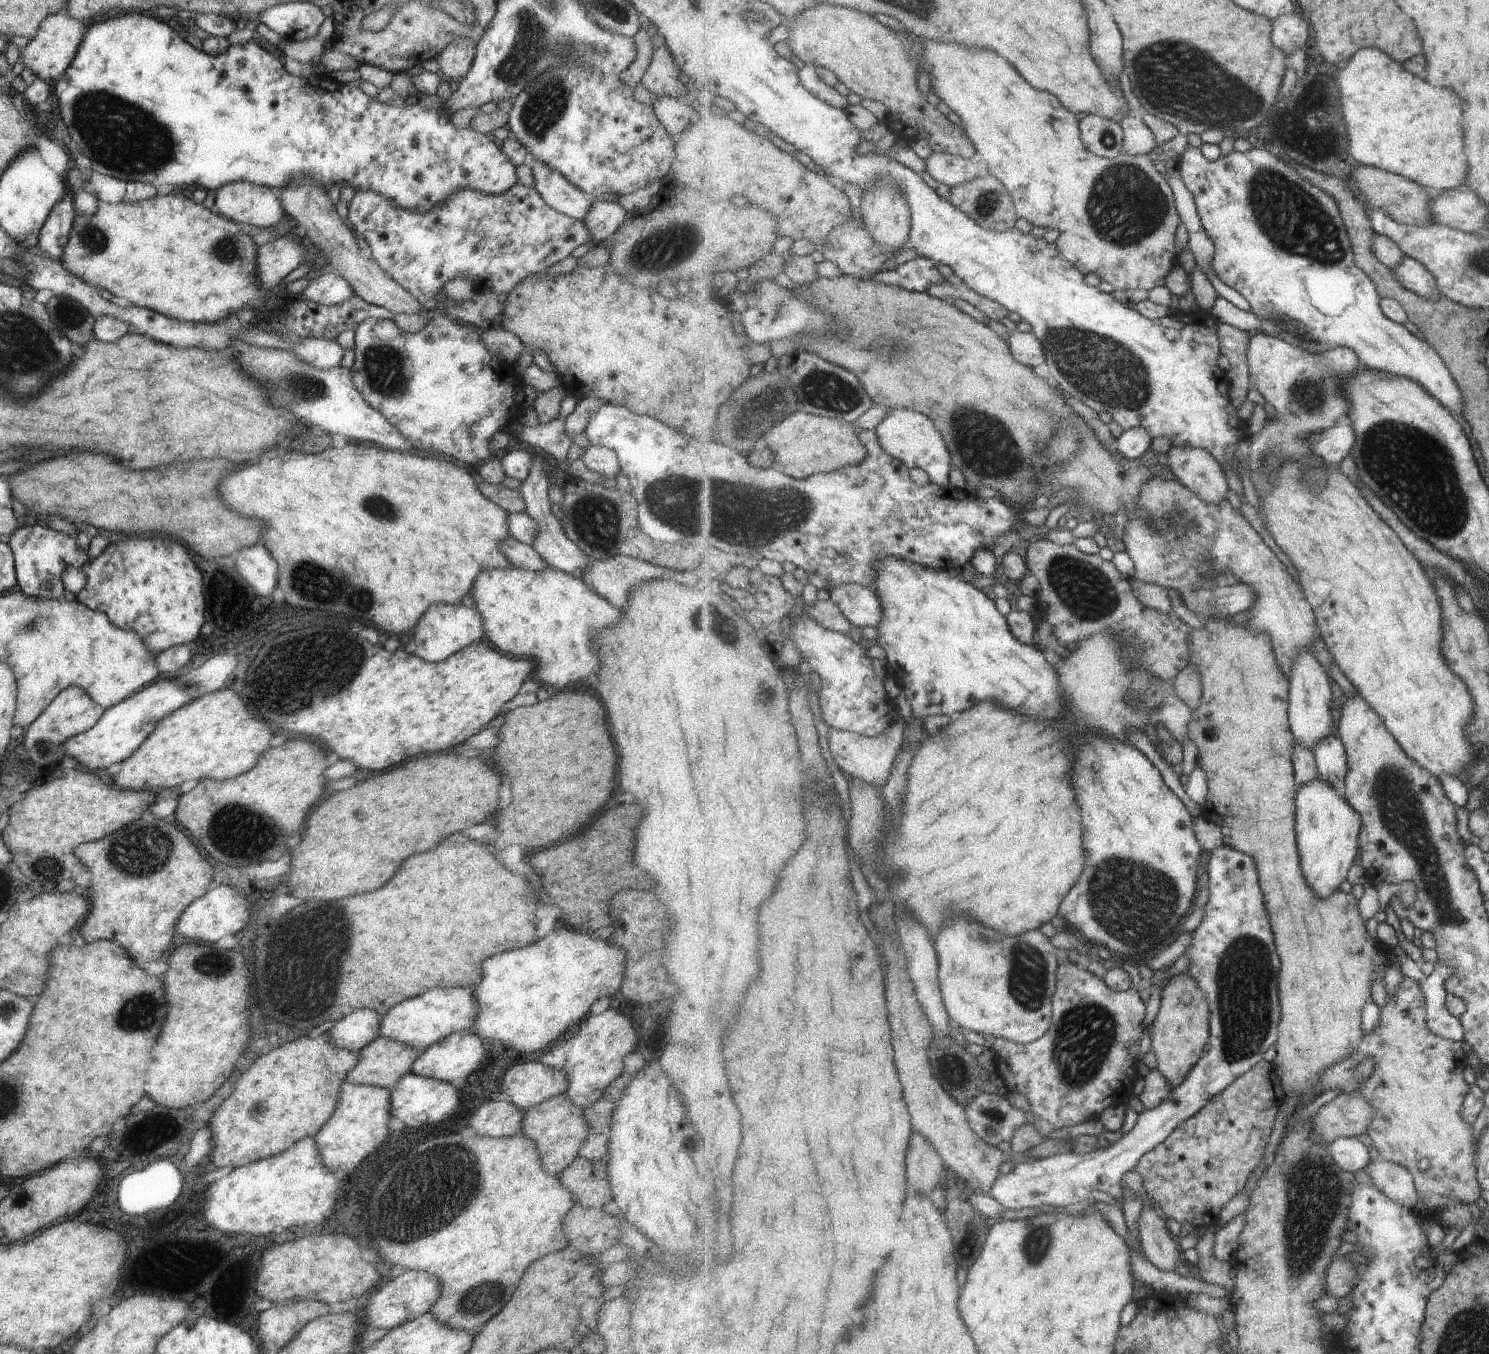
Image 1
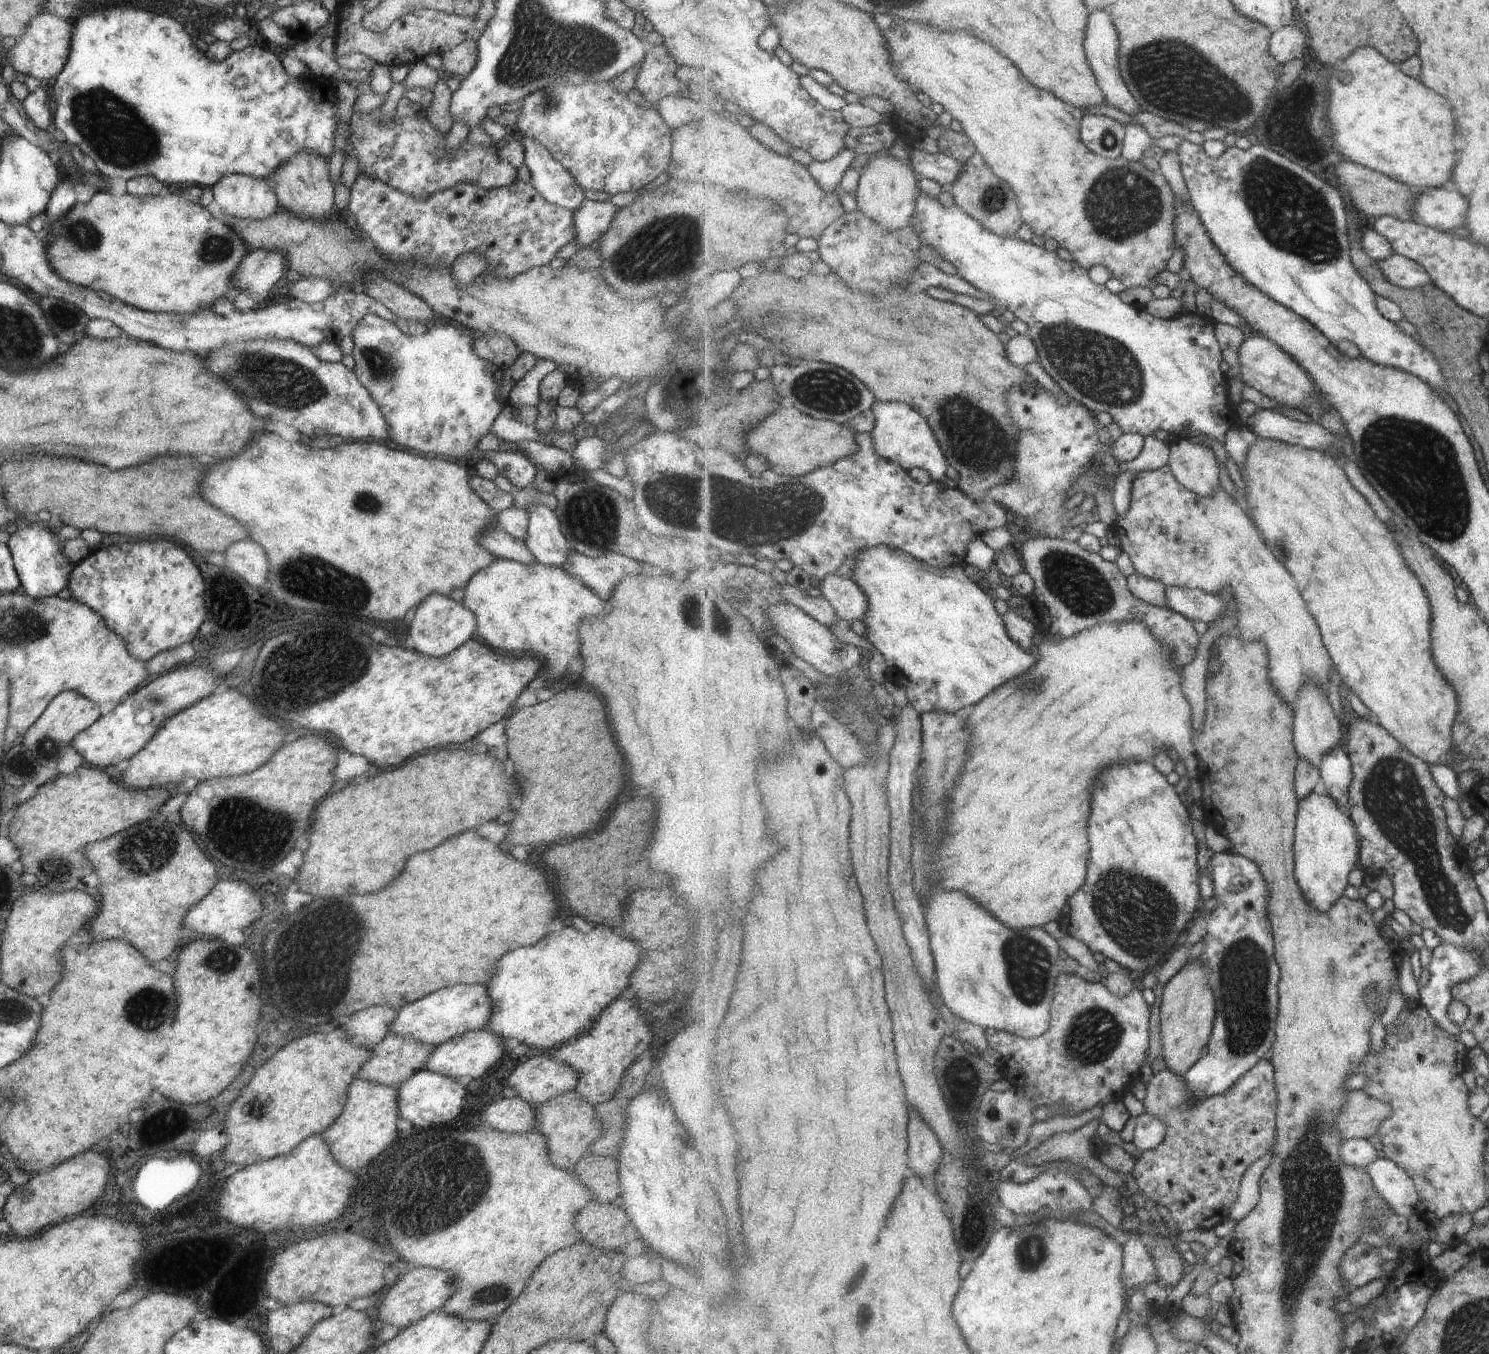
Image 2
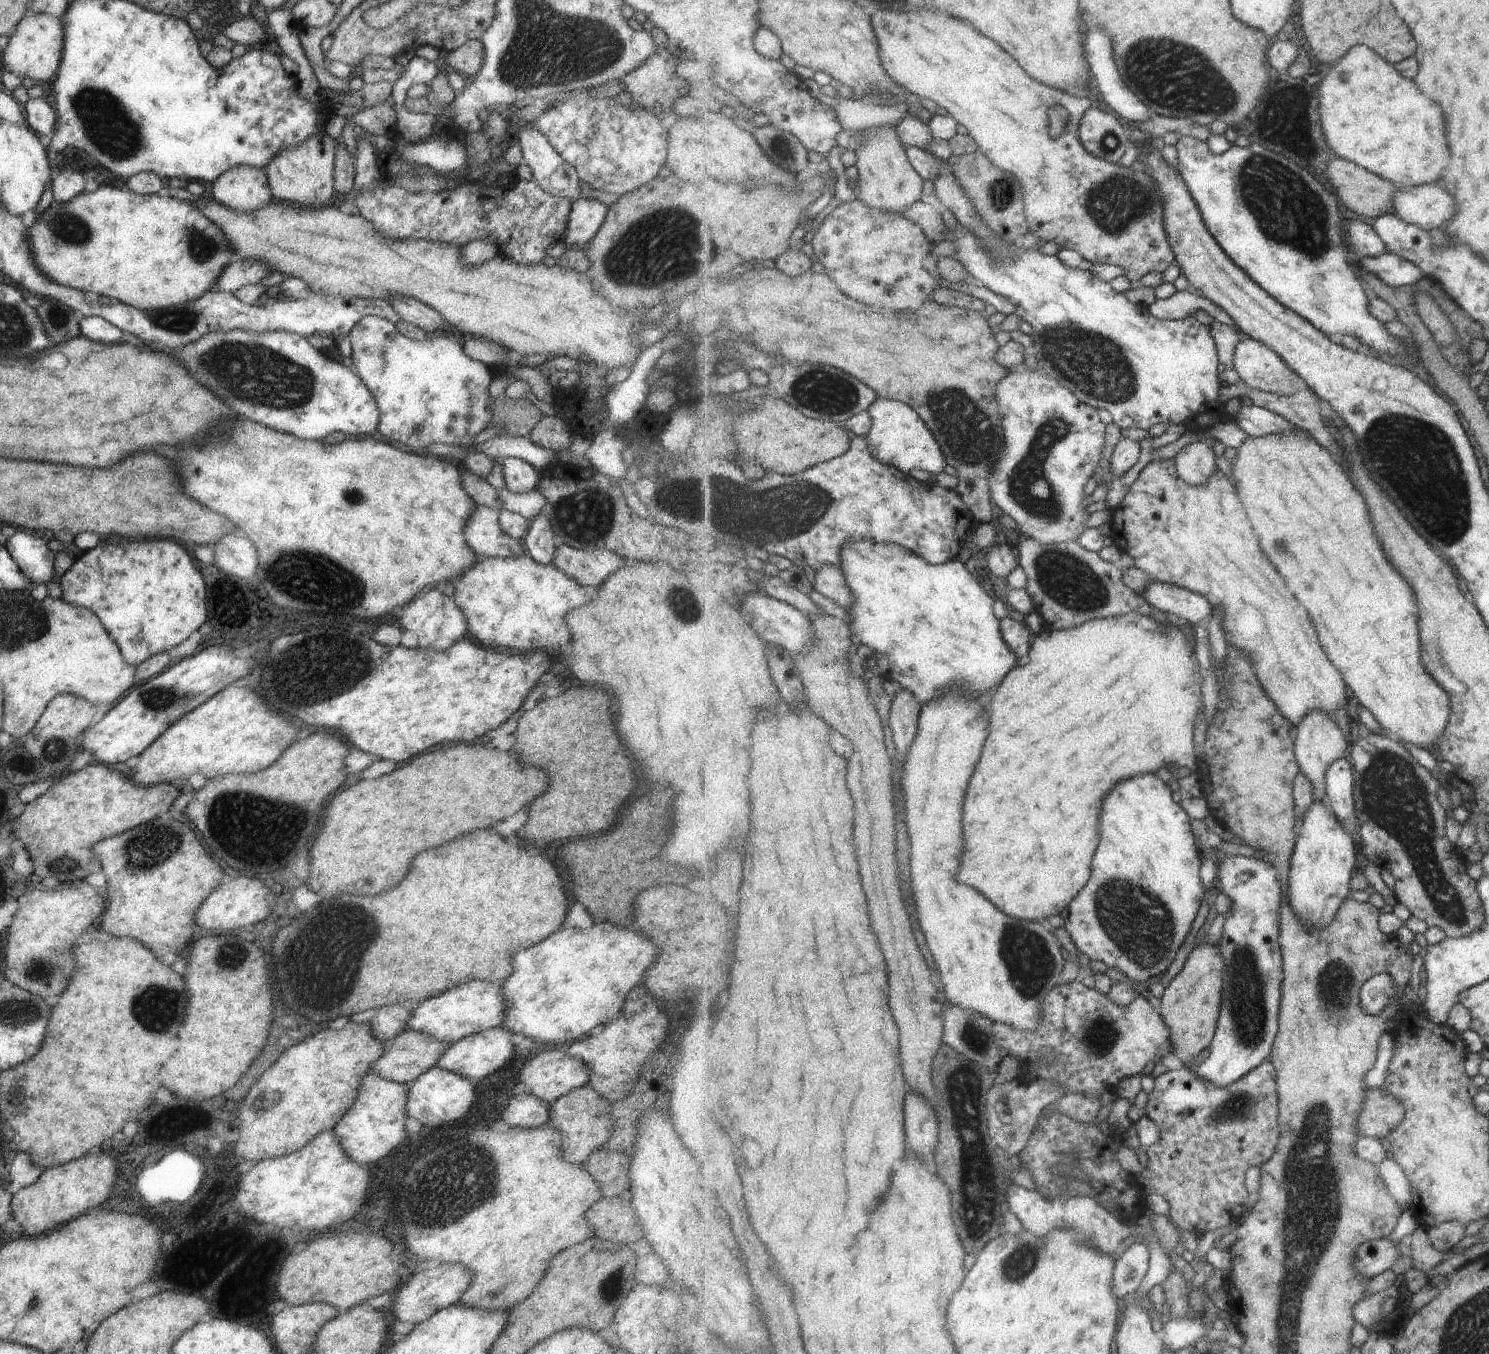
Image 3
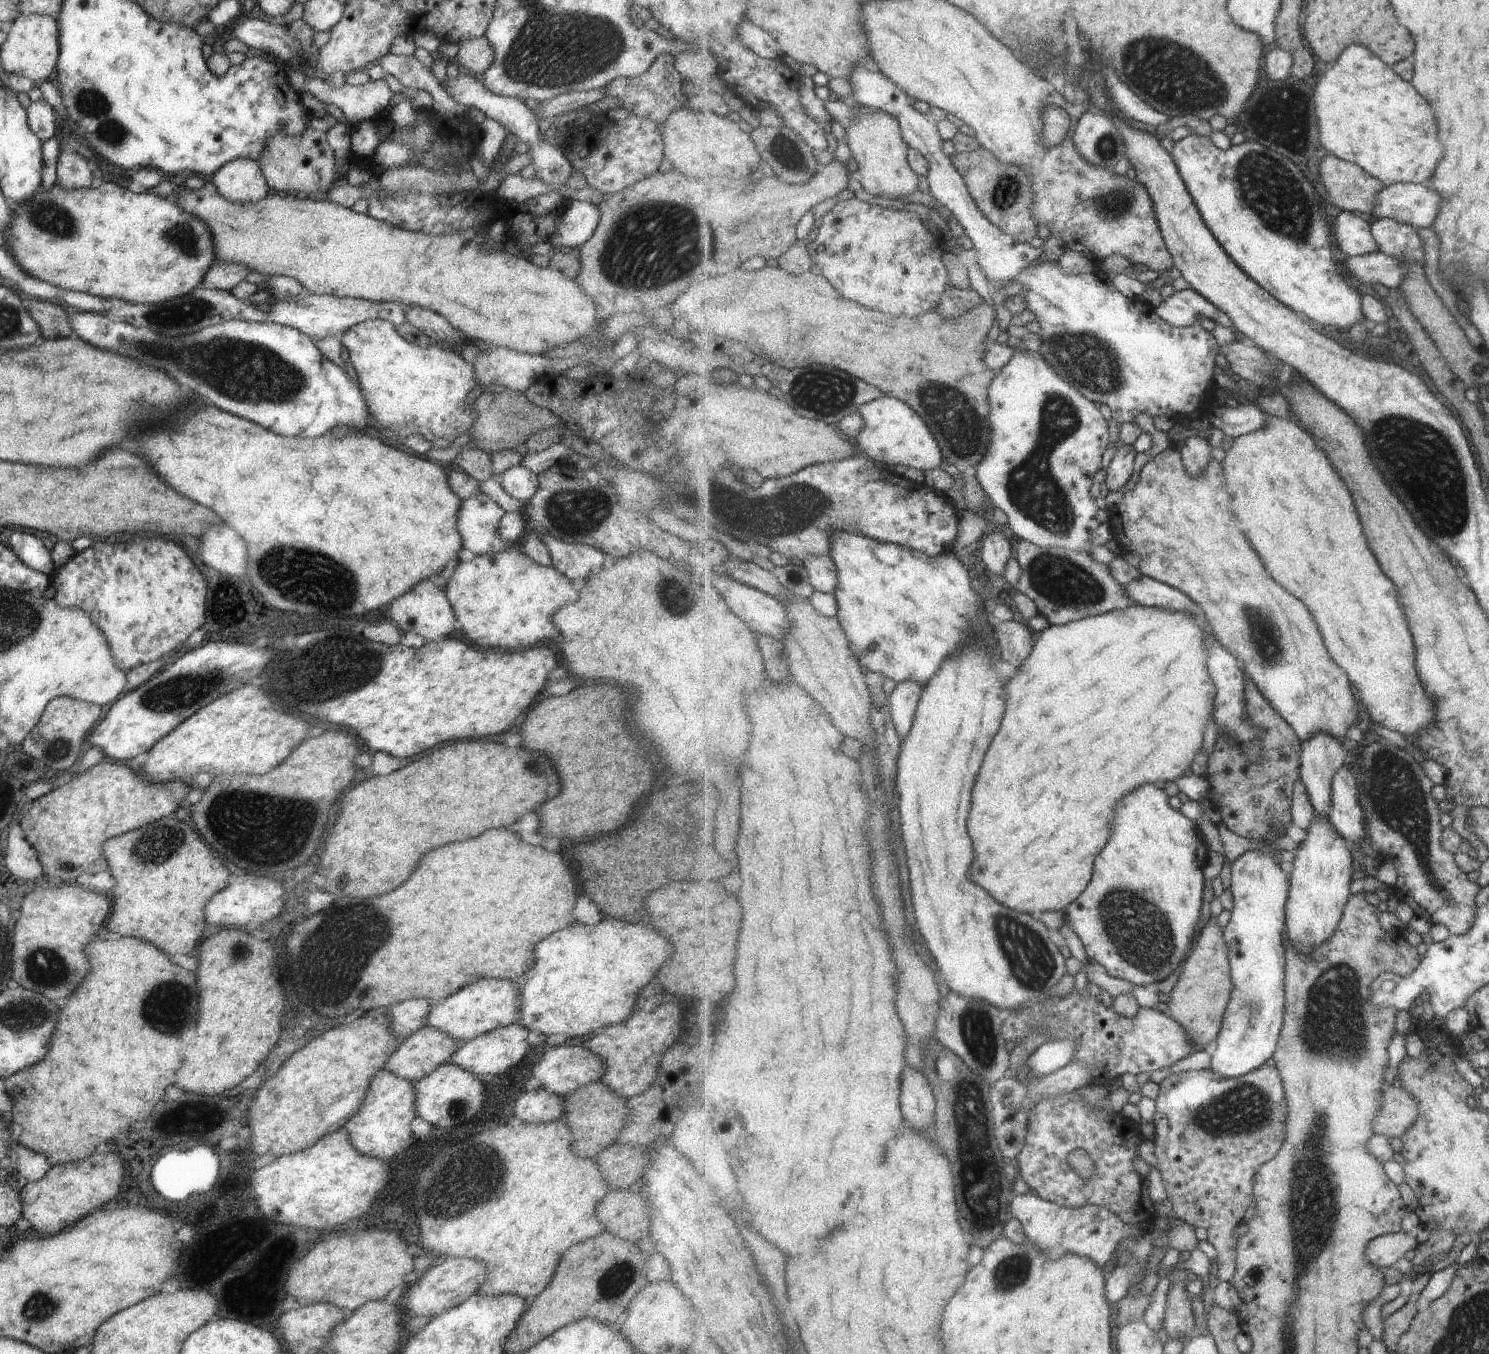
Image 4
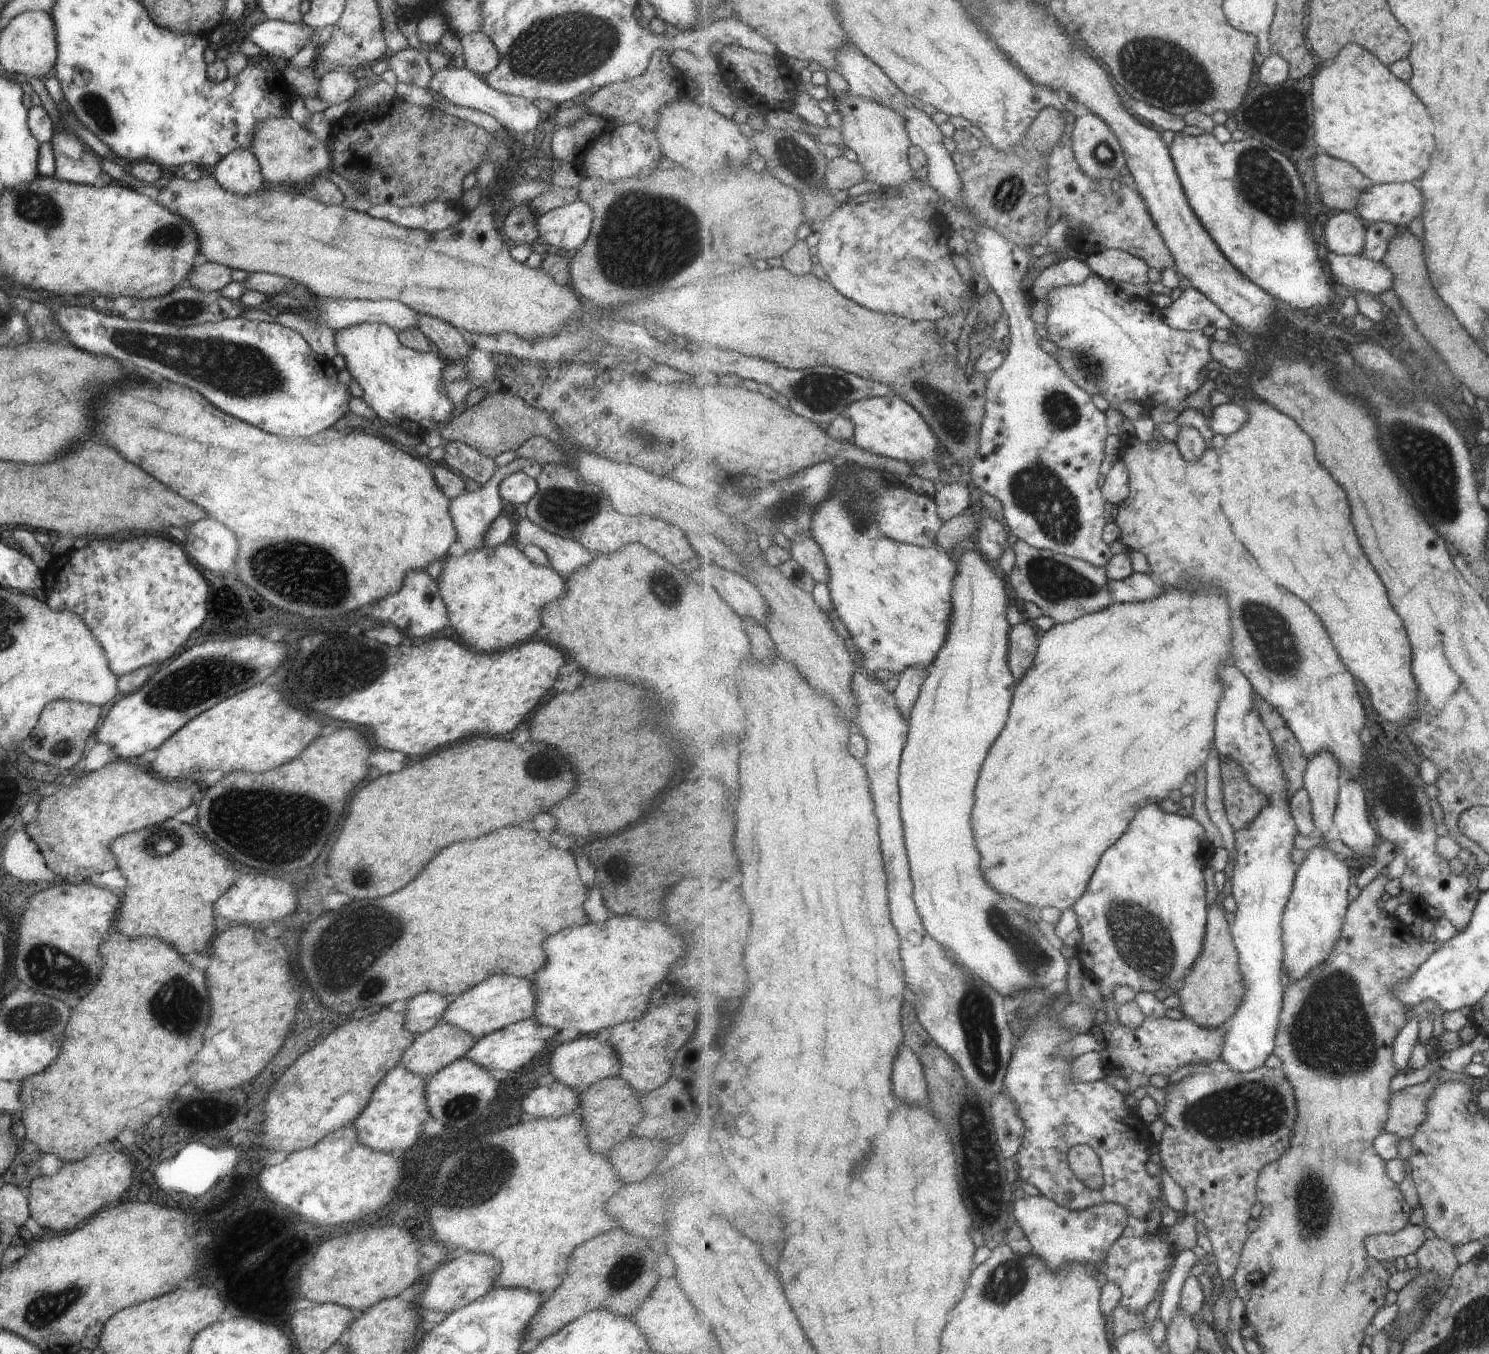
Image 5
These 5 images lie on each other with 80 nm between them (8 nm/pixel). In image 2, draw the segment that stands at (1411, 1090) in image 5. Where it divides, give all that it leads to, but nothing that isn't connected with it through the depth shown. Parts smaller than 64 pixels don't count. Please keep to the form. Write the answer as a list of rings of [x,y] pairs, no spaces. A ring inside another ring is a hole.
[[[1353,1089],[1349,1093],[1342,1111],[1336,1115],[1336,1129],[1340,1130],[1344,1140],[1357,1137],[1373,1138],[1373,1136],[1378,1136],[1380,1124],[1383,1124],[1393,1114],[1393,1110],[1394,1108],[1390,1104],[1371,1096],[1367,1091]]]

